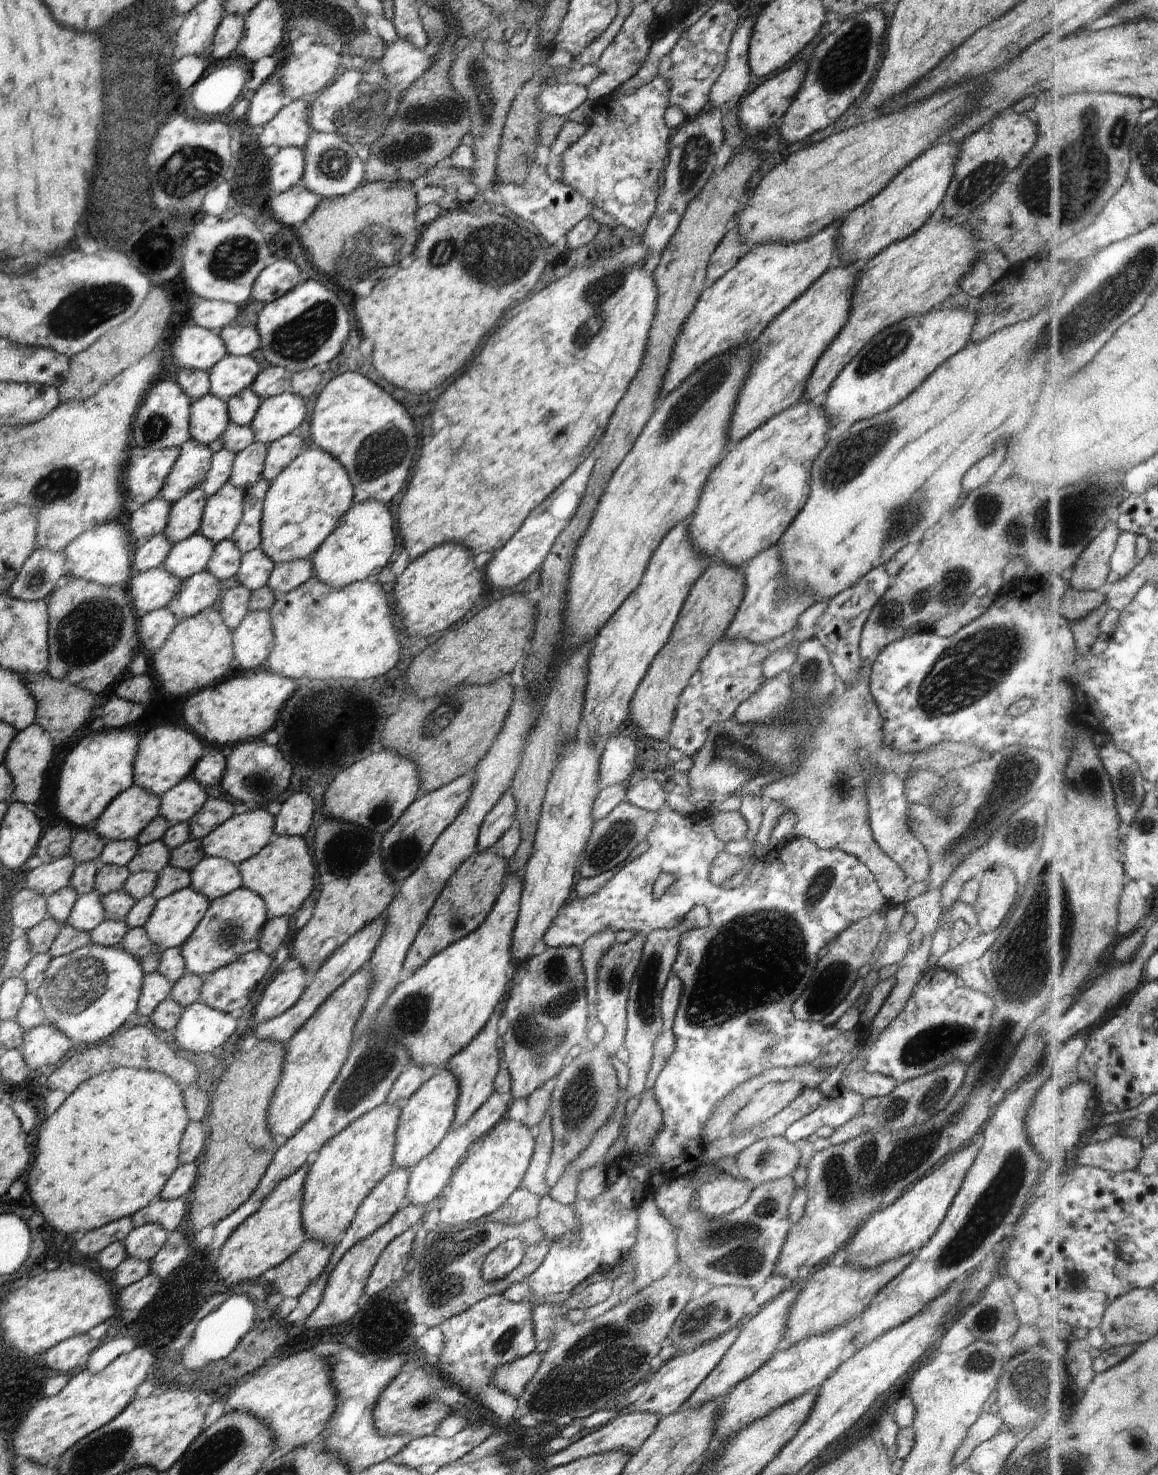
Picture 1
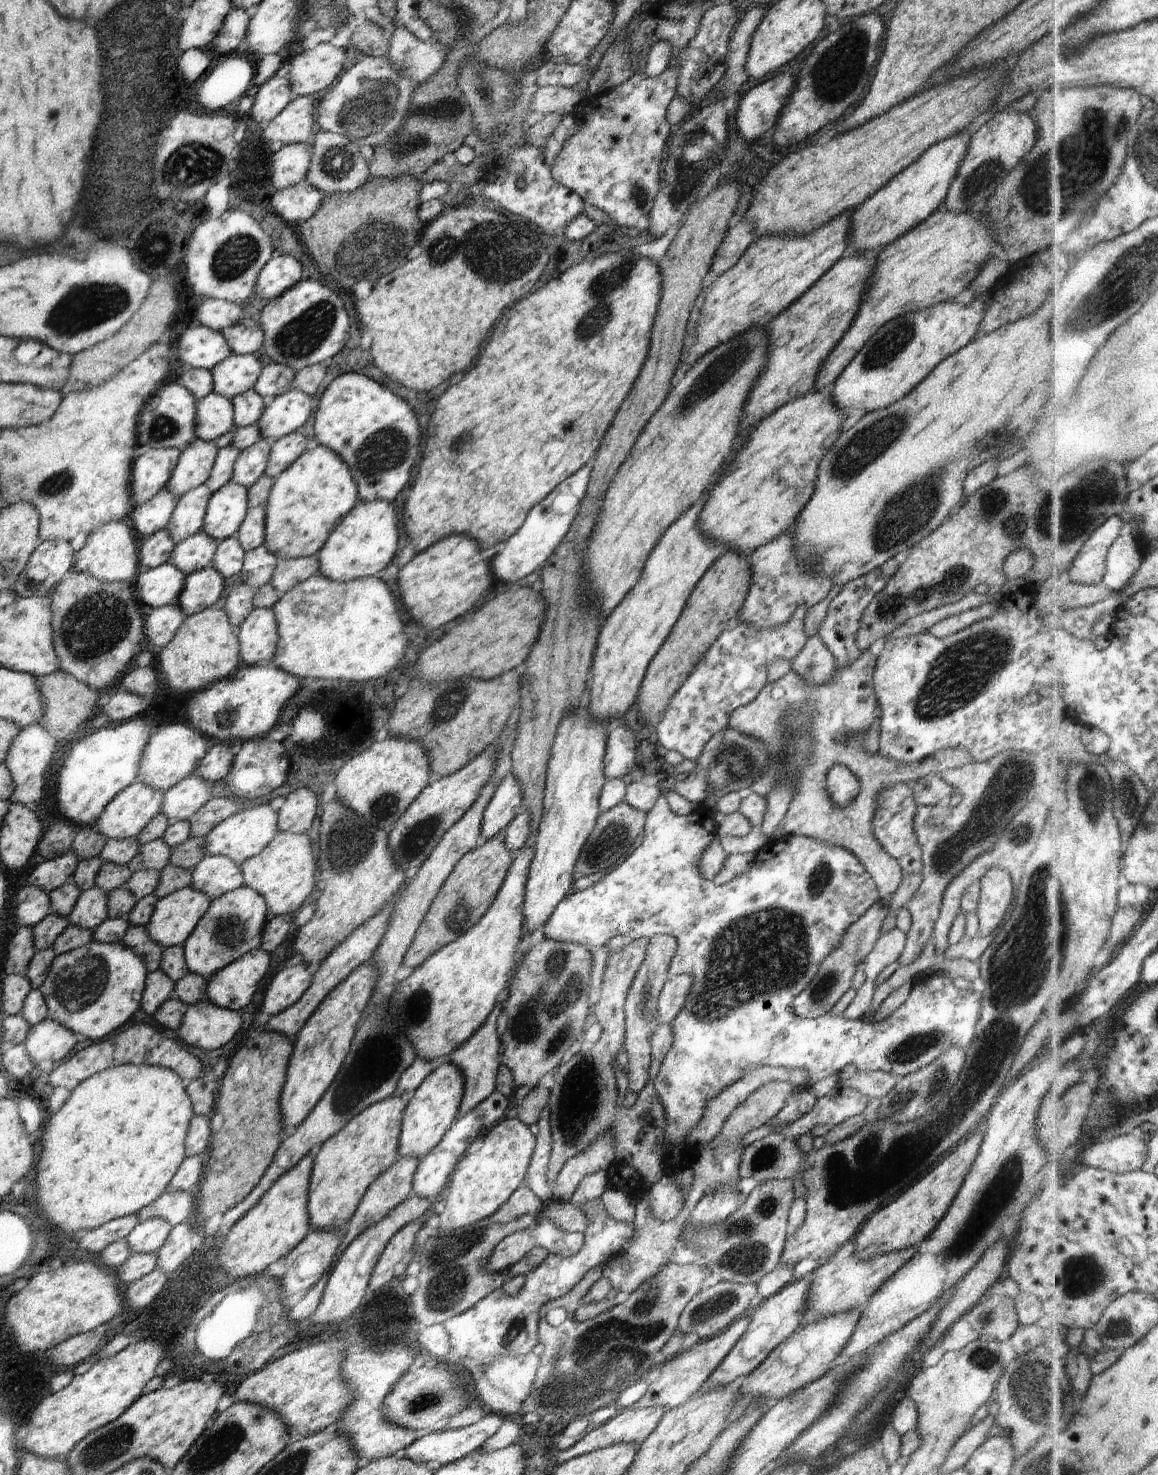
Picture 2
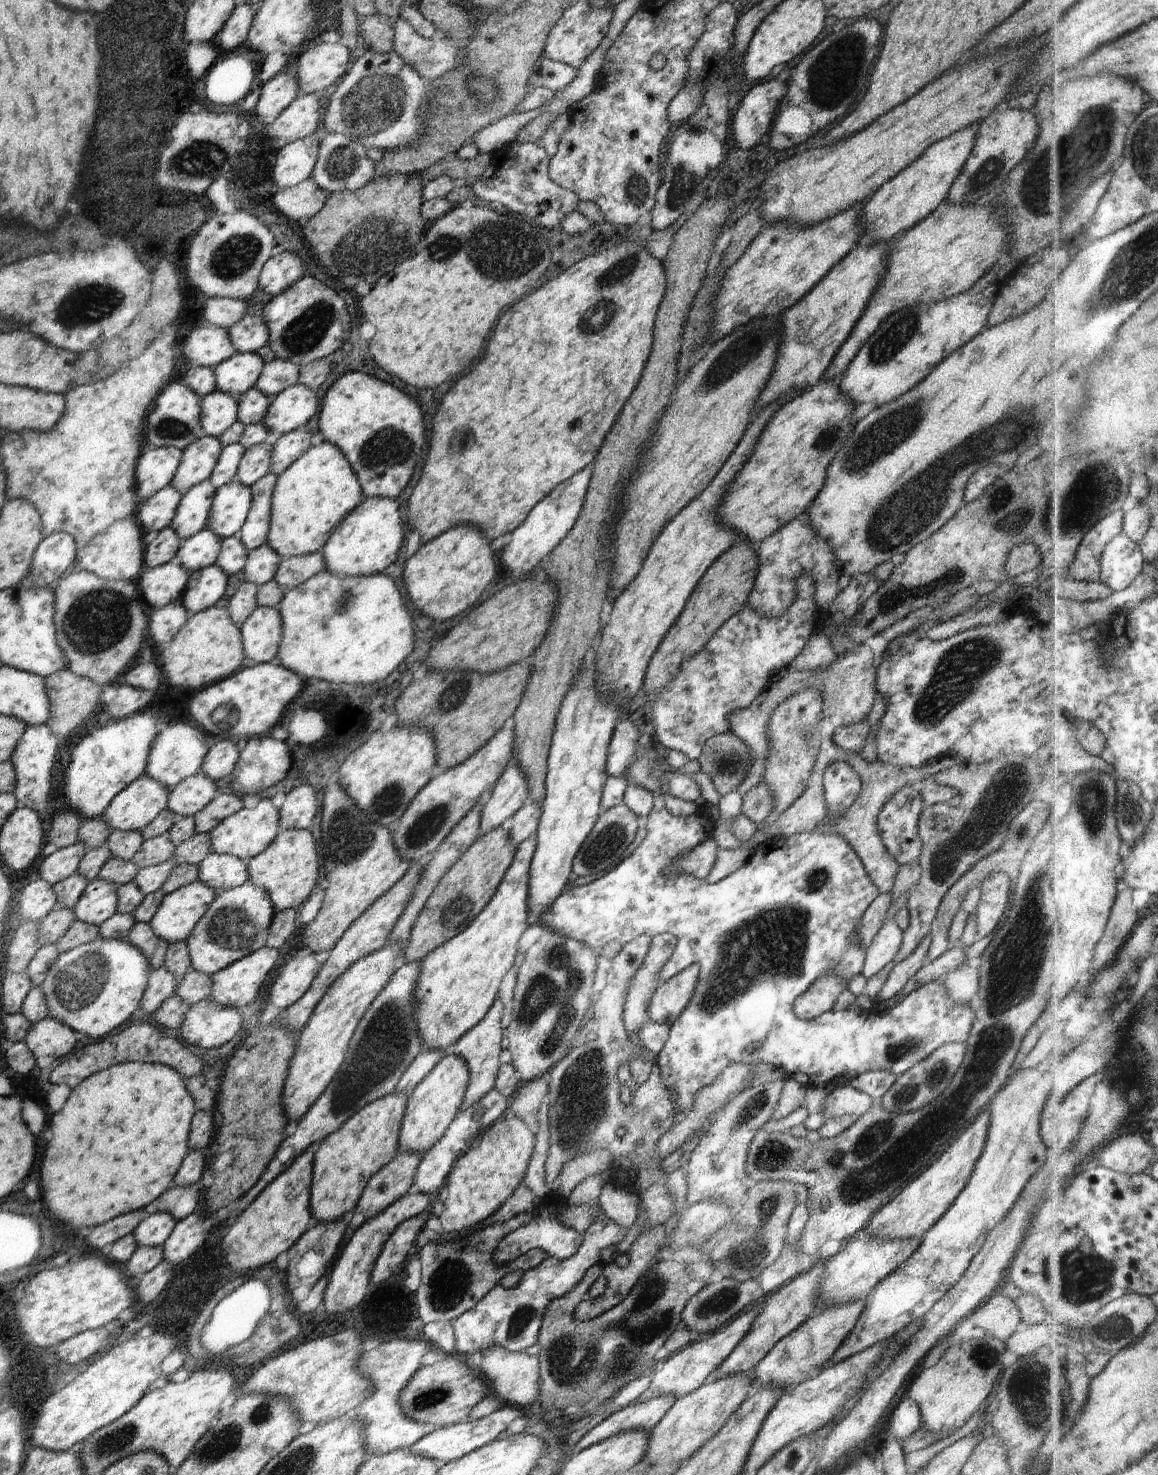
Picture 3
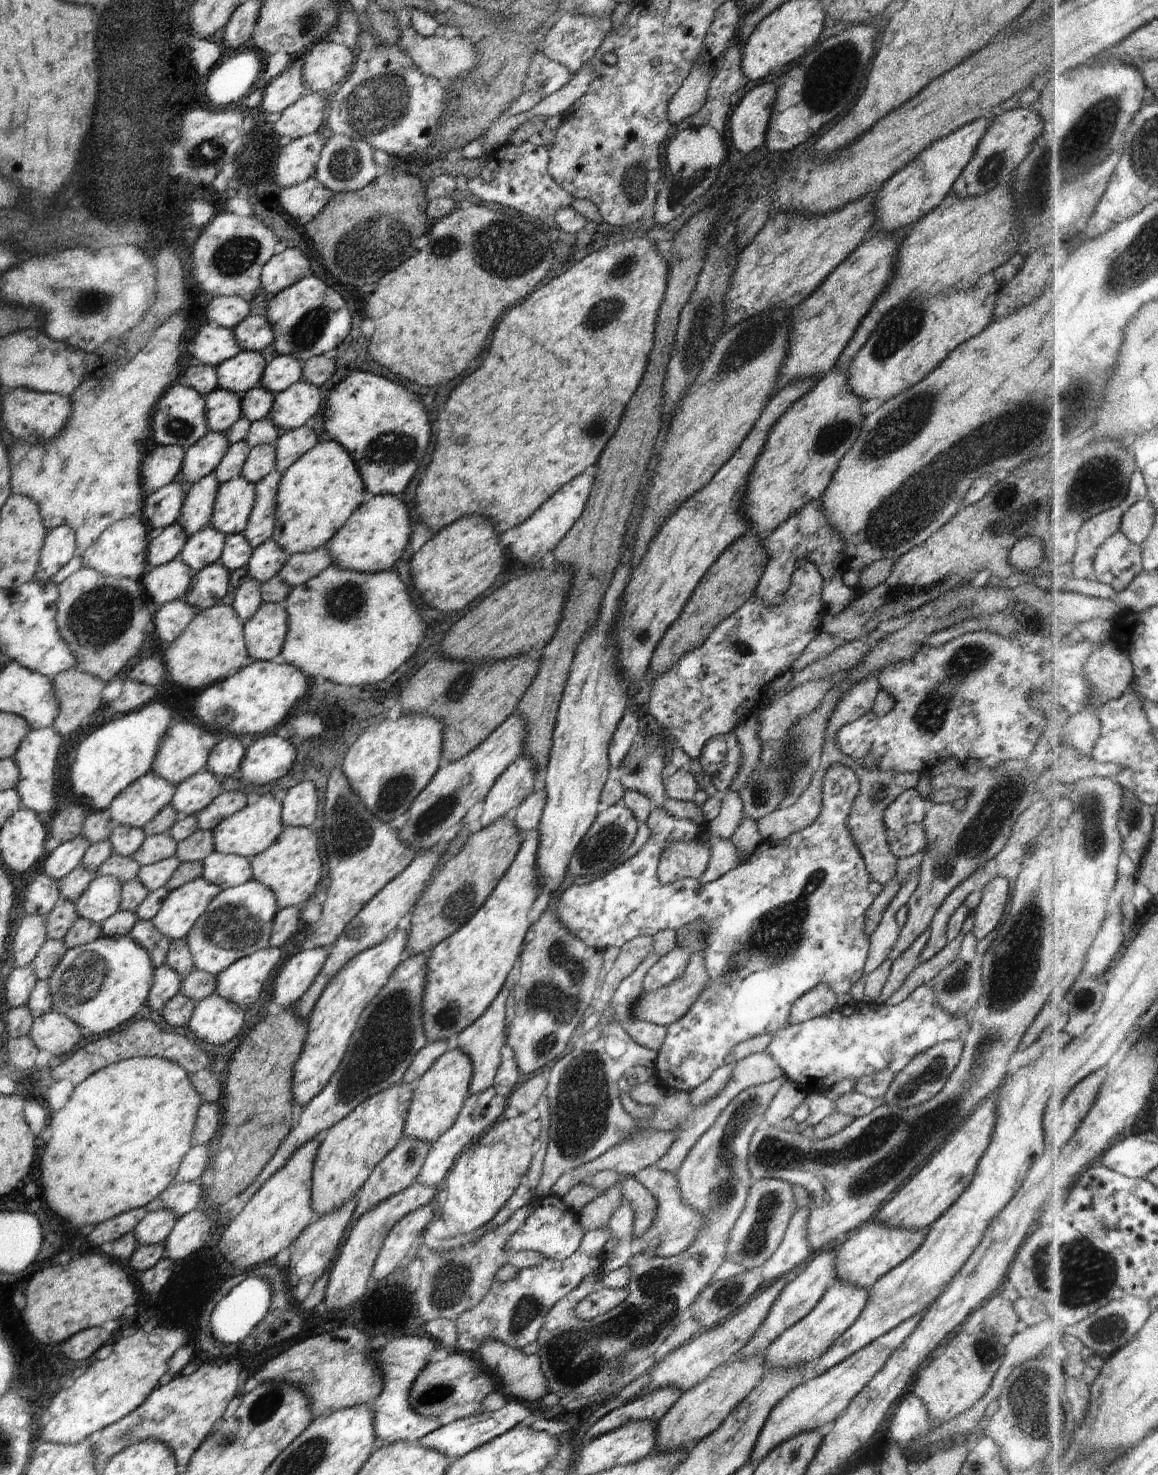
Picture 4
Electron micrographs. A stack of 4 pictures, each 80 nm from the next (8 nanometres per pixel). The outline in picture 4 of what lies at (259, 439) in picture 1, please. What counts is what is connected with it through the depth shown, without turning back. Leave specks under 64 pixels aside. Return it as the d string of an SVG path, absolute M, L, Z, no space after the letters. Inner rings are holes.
M300 380L283 392L276 393L268 419L283 432L304 427L320 410L320 387Z

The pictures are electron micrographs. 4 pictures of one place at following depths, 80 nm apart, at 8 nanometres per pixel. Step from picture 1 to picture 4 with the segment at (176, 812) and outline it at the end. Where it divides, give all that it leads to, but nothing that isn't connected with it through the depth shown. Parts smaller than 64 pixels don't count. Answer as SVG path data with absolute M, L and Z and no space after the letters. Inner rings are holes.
M210 770L197 772L176 785L170 804L182 816L195 815L223 791L221 779Z

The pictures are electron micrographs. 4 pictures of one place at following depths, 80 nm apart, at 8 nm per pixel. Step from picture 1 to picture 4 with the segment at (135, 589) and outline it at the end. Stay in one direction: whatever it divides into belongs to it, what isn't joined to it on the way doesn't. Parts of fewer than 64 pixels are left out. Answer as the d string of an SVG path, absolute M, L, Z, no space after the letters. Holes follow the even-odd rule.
M177 557L166 564L144 572L140 578L152 608L159 608L170 601L183 598L190 588L194 570Z

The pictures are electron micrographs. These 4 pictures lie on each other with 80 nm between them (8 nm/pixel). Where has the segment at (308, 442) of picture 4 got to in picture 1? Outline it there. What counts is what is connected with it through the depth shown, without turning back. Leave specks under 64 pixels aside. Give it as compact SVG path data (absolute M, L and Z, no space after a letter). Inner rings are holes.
M290 433L270 443L262 469L262 478L270 482L275 479L304 449L302 436Z

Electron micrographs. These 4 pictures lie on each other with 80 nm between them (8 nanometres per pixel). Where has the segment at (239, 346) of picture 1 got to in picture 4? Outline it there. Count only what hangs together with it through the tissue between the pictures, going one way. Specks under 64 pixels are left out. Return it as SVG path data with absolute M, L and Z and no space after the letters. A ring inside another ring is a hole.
M249 315L233 329L233 332L242 351L263 352L274 342L271 325L265 316Z

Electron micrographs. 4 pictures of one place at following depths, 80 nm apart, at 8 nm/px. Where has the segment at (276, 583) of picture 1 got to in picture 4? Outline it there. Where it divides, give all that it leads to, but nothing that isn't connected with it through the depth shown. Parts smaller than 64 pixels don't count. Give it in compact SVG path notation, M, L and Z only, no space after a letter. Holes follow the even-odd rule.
M321 547L311 552L290 555L278 575L282 582L286 582L290 587L296 587L318 576L332 564L328 550Z

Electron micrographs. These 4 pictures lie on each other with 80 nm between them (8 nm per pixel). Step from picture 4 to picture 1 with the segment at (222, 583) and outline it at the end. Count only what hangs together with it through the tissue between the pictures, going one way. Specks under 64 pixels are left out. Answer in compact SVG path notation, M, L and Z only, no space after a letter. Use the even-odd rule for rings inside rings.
M208 571L193 574L178 585L177 595L167 606L179 620L196 616L204 609L210 609L222 587L219 580Z

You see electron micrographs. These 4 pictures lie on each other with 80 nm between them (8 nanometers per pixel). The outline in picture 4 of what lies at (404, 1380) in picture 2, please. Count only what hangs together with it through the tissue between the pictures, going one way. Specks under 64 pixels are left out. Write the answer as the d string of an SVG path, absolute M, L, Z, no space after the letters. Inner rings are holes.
M452 1350L442 1362L434 1362L417 1376L410 1390L410 1408L426 1418L436 1418L441 1425L469 1418L479 1413L483 1399L498 1389L498 1378L473 1352Z

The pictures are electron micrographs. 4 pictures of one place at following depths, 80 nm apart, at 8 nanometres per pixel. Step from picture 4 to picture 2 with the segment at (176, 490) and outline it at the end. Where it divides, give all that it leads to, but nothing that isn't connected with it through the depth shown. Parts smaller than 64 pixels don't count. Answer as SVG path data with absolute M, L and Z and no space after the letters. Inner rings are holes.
M163 488L149 501L135 506L129 517L132 519L132 526L139 538L152 536L165 529L176 508L176 503L176 497Z

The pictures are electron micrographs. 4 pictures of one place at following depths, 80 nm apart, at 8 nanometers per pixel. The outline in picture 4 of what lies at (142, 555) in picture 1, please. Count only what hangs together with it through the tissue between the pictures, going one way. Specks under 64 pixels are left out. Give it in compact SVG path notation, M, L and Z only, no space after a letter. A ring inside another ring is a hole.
M176 522L162 530L160 536L150 541L148 546L148 563L160 566L179 557L188 542L186 530Z

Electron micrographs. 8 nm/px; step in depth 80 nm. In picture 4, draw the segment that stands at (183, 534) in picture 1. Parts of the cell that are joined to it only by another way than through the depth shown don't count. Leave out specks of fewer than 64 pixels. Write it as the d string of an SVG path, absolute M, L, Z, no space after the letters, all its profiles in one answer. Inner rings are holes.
M216 472L208 474L189 486L189 494L184 498L177 522L186 530L188 537L211 525L220 480Z

